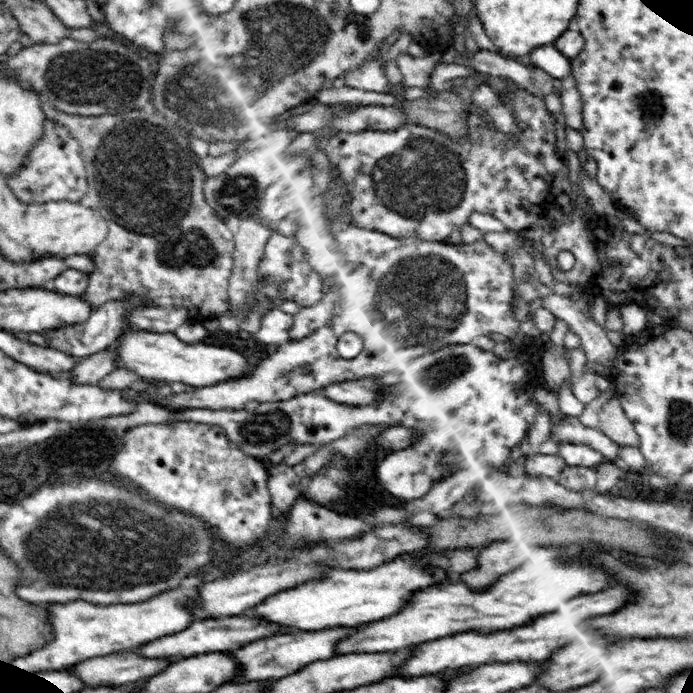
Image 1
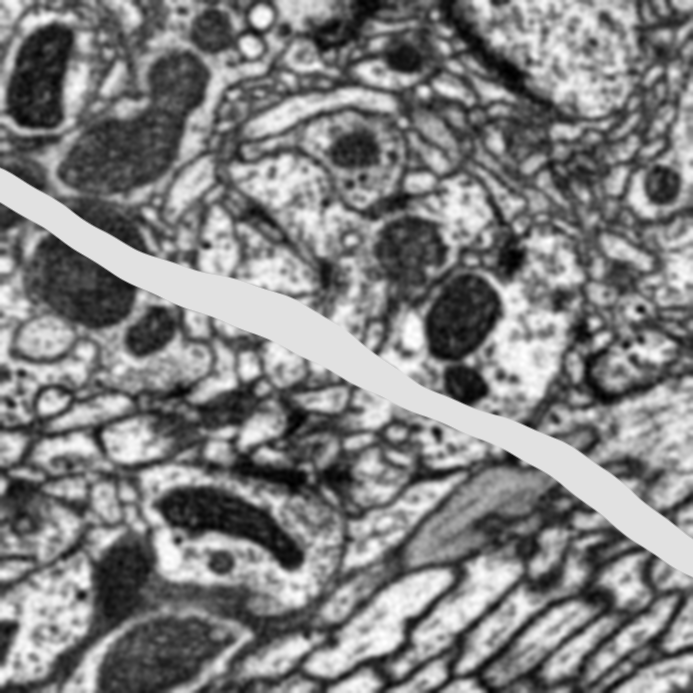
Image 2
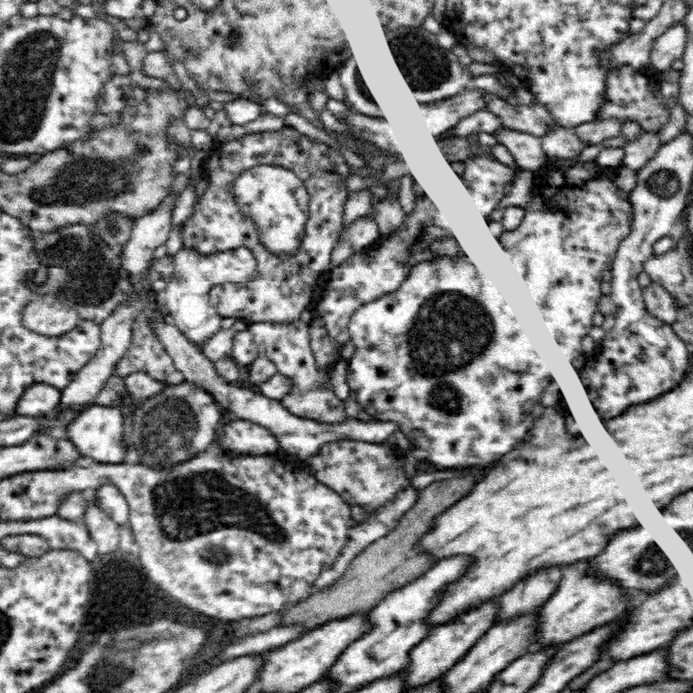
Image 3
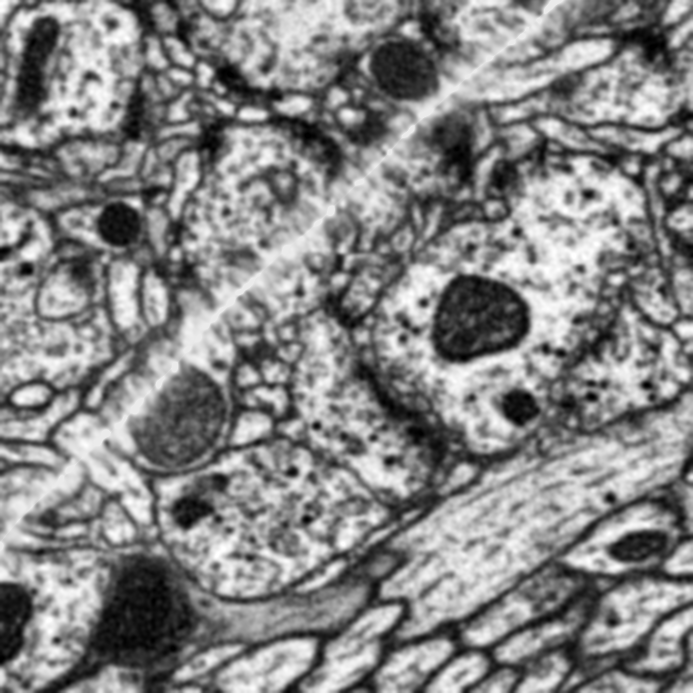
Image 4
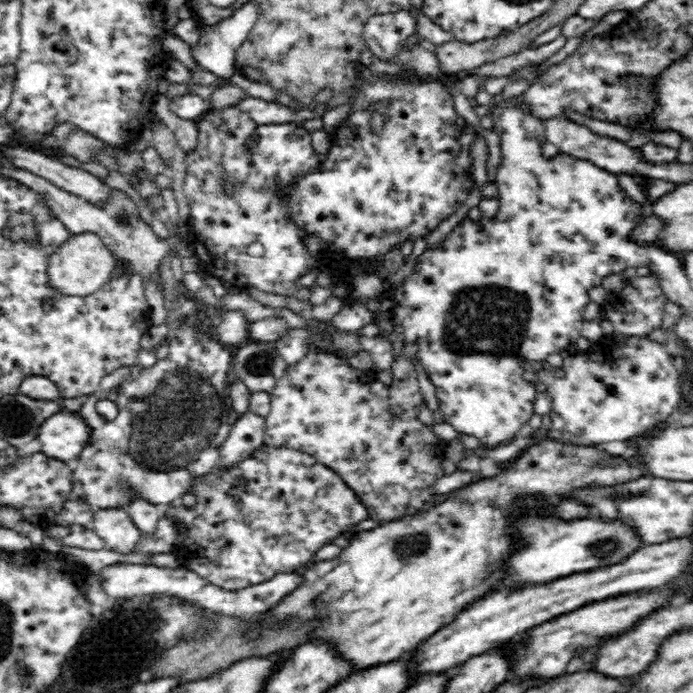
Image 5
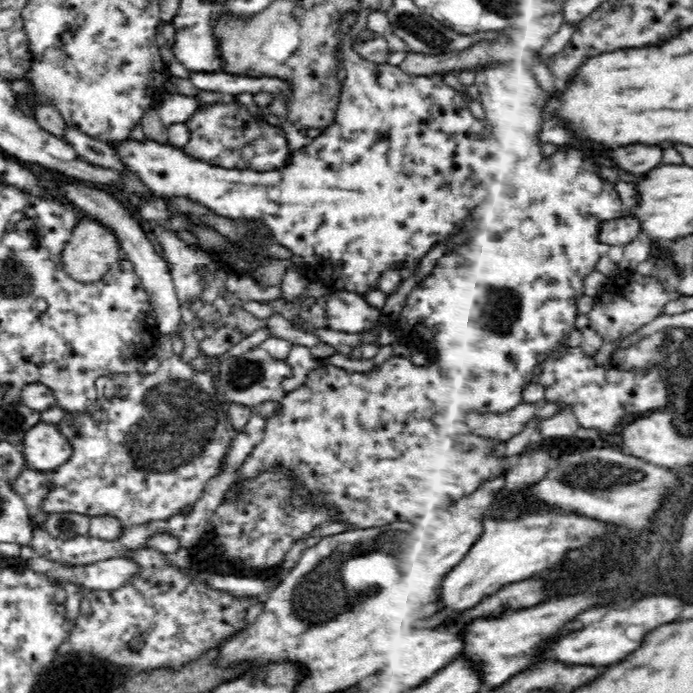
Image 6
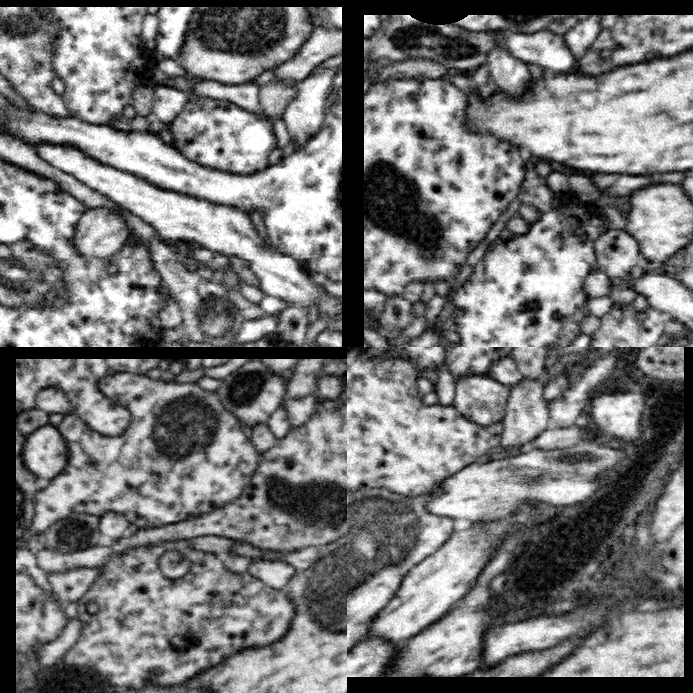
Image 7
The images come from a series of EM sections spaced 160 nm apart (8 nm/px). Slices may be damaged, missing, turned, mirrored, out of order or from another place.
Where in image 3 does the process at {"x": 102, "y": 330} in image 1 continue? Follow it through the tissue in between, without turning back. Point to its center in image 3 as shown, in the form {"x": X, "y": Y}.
{"x": 41, "y": 453}

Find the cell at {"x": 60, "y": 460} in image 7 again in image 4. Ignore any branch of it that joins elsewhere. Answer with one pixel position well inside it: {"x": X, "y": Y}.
{"x": 84, "y": 438}

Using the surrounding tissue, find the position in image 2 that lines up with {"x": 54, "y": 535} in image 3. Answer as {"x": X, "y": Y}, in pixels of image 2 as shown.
{"x": 63, "y": 535}

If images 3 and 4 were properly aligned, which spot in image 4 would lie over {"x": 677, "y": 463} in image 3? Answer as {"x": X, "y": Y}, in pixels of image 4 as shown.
{"x": 673, "y": 464}

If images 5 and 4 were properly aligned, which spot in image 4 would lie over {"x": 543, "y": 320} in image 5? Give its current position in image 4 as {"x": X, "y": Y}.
{"x": 547, "y": 316}

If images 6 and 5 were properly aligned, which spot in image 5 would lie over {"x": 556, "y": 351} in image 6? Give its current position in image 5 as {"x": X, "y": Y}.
{"x": 554, "y": 358}

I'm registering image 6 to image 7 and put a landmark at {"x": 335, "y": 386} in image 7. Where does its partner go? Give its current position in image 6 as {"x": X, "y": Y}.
{"x": 318, "y": 381}

